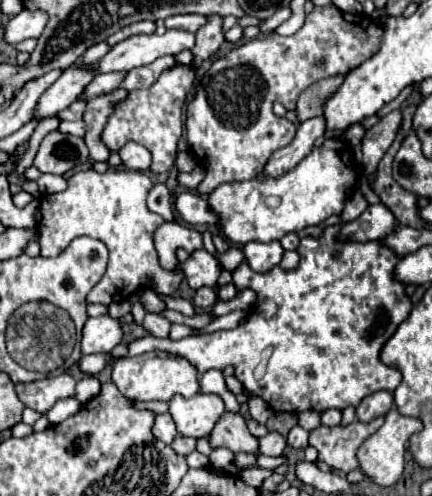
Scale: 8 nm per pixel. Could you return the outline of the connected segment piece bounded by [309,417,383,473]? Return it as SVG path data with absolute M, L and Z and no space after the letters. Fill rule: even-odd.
M377 417L369 423L353 421L349 425L335 425L335 427L317 427L309 433L309 445L319 451L319 461L327 463L331 469L337 471L353 471L359 467L357 449L359 445L373 435L383 425L383 417Z

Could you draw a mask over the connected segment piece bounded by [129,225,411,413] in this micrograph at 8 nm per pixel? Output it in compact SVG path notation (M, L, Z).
M341 225L325 227L319 237L303 237L299 243L299 265L291 271L255 273L243 263L233 271L233 283L237 289L251 287L257 291L257 307L243 325L235 329L215 331L211 335L185 337L181 341L157 339L145 335L129 345L129 357L147 351L169 351L189 359L199 373L209 369L225 369L231 365L235 377L245 385L253 397L261 397L273 411L303 413L307 409L327 411L345 409L347 405L359 405L359 401L379 389L395 391L401 383L401 373L395 367L387 367L379 361L383 345L393 337L395 329L411 313L411 297L405 293L405 283L395 277L395 267L403 259L383 241L339 241Z

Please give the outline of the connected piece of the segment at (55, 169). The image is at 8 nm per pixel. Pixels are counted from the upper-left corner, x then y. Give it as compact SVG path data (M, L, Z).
M51 131L39 145L35 167L41 173L63 175L87 159L89 159L89 151L83 139L75 135Z

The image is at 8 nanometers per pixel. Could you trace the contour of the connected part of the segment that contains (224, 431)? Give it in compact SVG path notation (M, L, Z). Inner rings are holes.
M225 413L209 435L211 447L227 447L233 453L253 453L259 455L259 439L249 433L247 423L241 415Z

